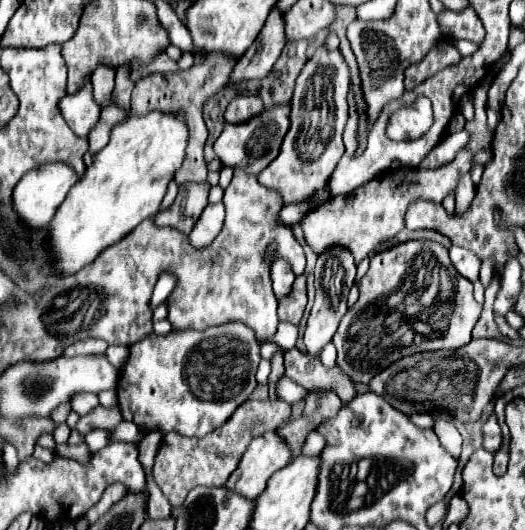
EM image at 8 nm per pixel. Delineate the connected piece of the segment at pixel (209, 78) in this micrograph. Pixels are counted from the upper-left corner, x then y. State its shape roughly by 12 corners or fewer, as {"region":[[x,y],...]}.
{"region":[[212,52],[190,70],[146,76],[132,114],[186,112],[190,142],[178,186],[206,180],[202,104],[238,60]]}

